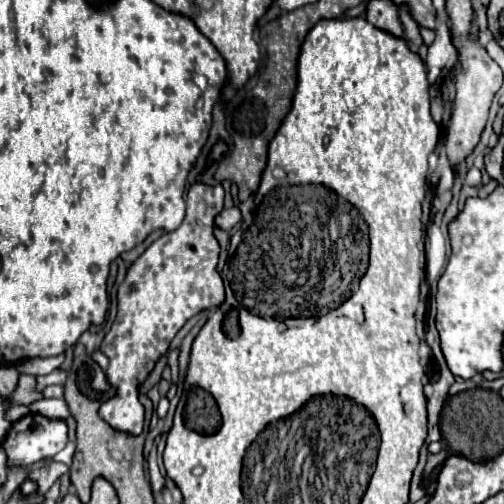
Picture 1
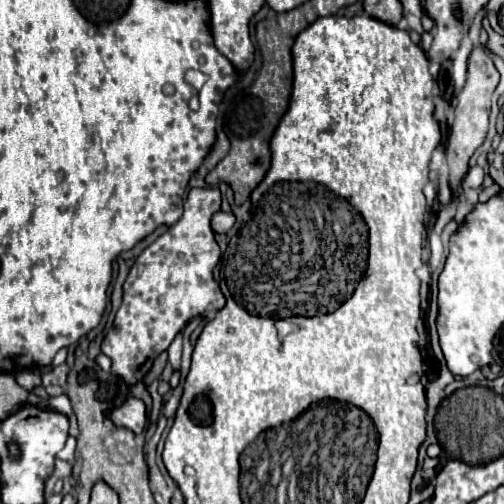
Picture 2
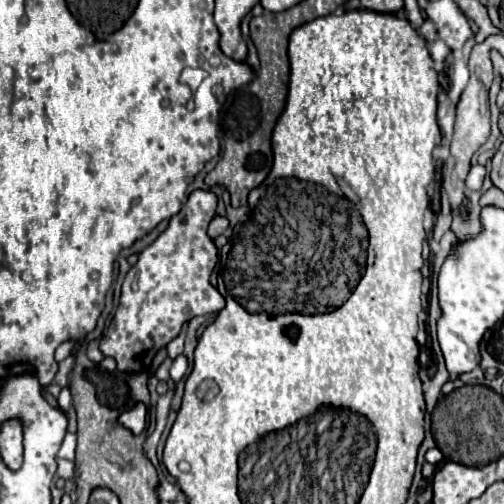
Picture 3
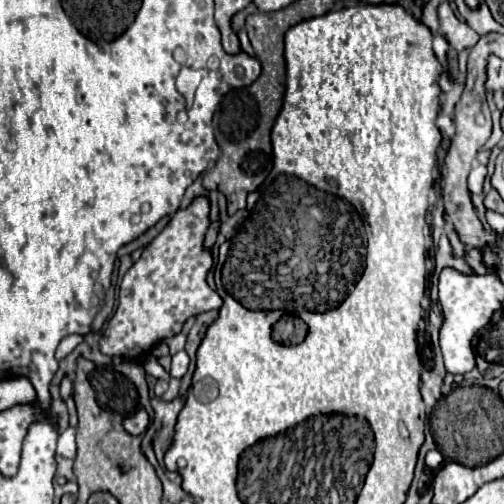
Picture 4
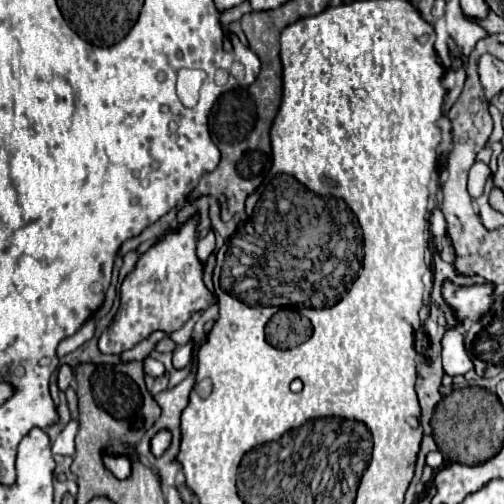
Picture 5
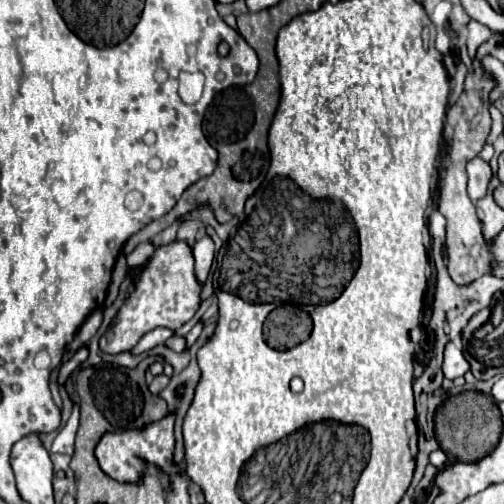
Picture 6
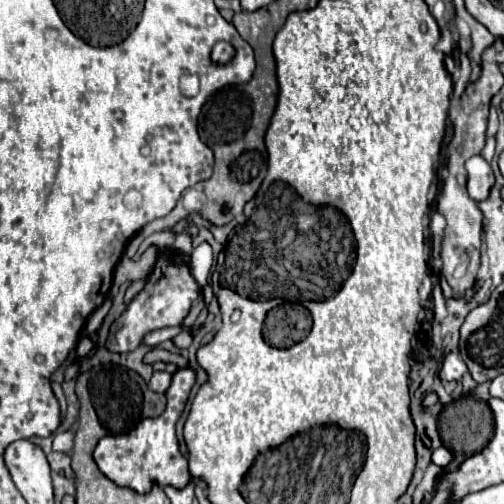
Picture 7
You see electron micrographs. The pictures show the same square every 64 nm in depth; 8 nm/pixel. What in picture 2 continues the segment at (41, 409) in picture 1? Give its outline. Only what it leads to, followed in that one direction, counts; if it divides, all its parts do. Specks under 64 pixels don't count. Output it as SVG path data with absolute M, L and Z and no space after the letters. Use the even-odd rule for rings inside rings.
M62 394L58 398L50 398L48 400L48 406L50 406L52 412L60 412L64 416L70 416L72 414L72 406L70 406L70 400L68 400L66 394Z

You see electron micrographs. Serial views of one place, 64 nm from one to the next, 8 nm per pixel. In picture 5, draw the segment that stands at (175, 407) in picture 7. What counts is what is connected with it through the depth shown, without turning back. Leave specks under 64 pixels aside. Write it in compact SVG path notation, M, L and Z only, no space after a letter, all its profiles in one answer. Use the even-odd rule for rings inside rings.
M160 430L150 442L150 448L152 448L154 456L160 456L168 446L170 446L170 432L168 430ZM104 456L104 464L106 468L116 476L116 478L128 478L130 476L130 470L132 470L132 464L128 460L128 456Z

